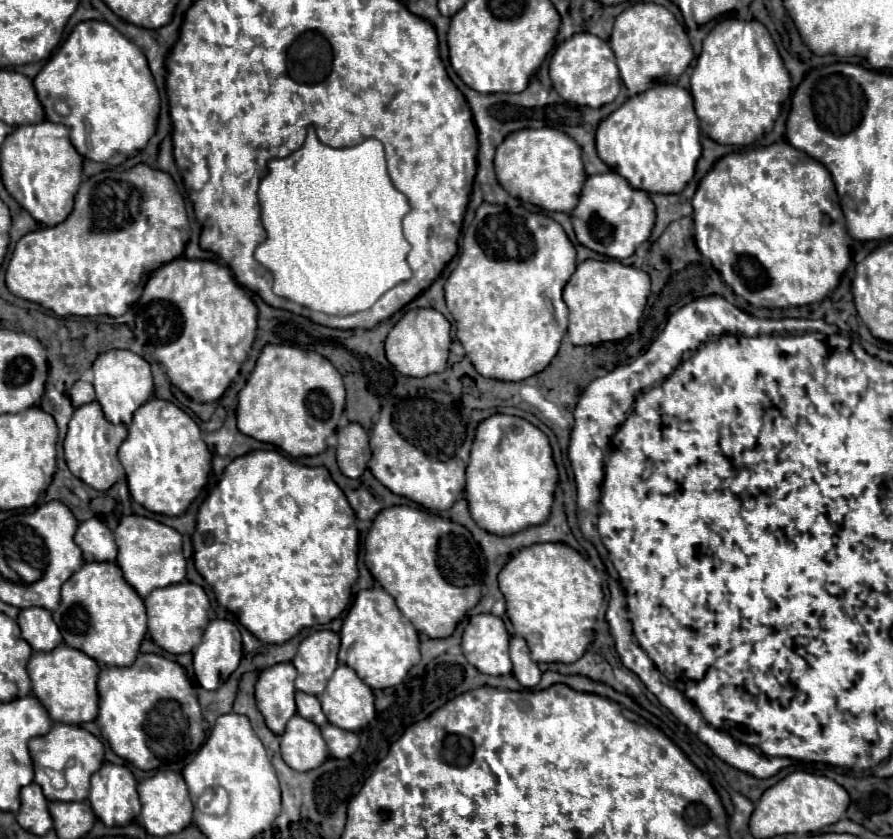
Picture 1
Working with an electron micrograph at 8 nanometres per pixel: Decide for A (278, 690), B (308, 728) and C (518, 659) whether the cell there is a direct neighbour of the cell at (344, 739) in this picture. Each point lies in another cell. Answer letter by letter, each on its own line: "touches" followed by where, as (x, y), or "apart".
A: apart
B: touches (324, 740)
C: apart

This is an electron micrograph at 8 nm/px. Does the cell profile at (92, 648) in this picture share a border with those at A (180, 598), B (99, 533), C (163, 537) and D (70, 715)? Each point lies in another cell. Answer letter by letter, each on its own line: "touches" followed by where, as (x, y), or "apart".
A: touches (146, 616)
B: touches (99, 560)
C: touches (127, 581)
D: touches (82, 651)

